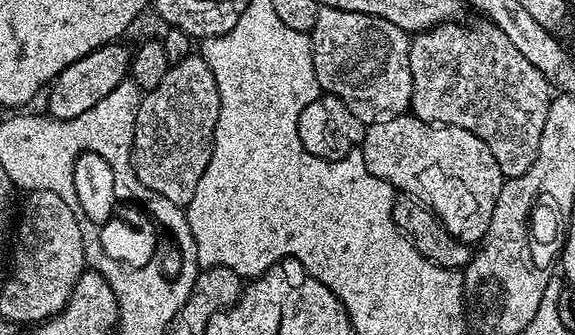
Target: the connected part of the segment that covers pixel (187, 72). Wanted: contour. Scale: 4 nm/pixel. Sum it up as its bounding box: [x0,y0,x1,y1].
[132,53,220,208]

